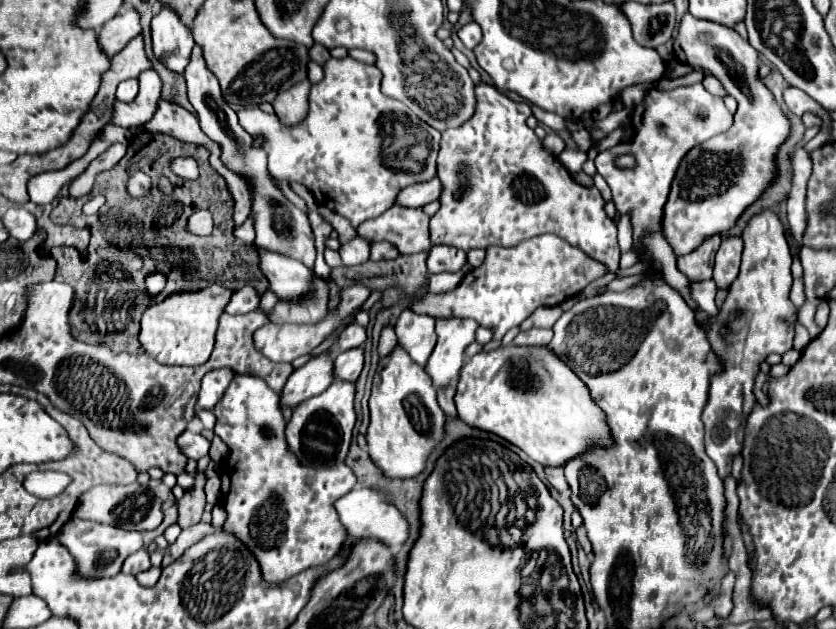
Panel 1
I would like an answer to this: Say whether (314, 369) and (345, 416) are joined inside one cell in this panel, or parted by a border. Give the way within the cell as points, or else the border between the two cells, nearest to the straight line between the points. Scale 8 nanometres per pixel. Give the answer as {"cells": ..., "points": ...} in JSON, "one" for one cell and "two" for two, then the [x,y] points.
{"cells":"two","points":[[292,409],[297,408],[297,406],[305,402],[305,400],[310,400],[313,396],[319,396],[319,394],[322,394],[334,382],[334,379]]}

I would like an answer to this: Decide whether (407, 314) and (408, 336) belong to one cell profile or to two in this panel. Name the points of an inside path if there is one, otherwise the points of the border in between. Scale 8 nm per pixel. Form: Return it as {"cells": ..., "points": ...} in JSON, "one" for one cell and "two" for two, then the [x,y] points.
{"cells":"one","points":[[401,328]]}

